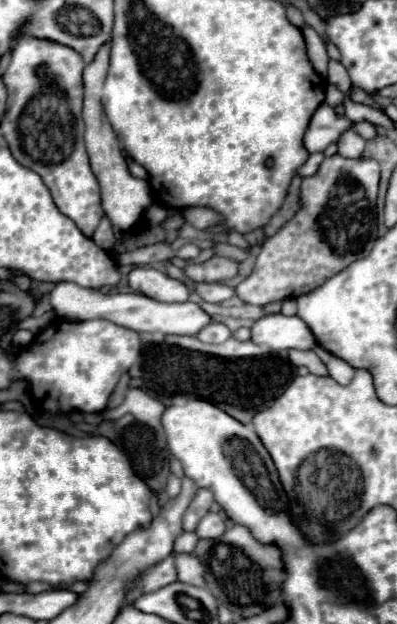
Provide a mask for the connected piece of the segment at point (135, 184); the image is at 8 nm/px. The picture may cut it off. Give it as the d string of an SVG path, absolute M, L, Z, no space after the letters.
M109 41L99 49L99 53L95 55L95 59L85 67L83 71L83 81L85 81L85 101L83 101L83 121L85 121L85 145L87 145L87 153L91 159L91 169L101 185L101 201L103 201L103 209L109 217L109 221L113 223L115 235L127 235L127 231L139 221L141 213L145 211L145 207L149 207L153 203L151 199L151 189L149 183L143 179L137 179L129 173L125 155L119 147L119 141L115 139L115 133L111 131L111 123L107 121L107 115L103 111L101 105L101 91L103 91L103 83L107 77L107 69L109 69Z

